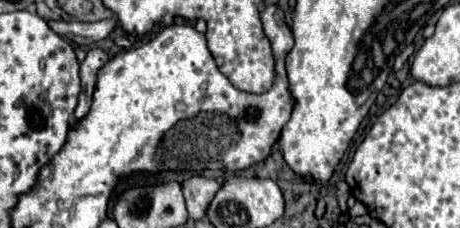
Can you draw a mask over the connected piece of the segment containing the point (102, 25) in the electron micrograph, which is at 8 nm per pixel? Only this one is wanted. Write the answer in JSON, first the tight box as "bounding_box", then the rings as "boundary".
{"bounding_box":[49,18,117,46],"boundary":[[[117,18],[111,20],[99,20],[99,22],[63,22],[63,20],[51,20],[49,26],[61,34],[73,40],[79,46],[91,46],[103,38],[107,38],[115,26]]]}

